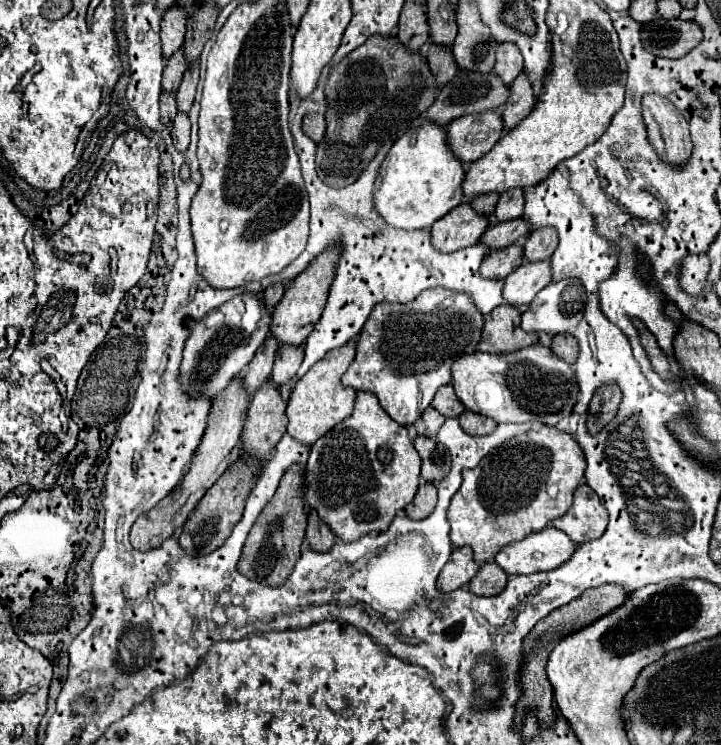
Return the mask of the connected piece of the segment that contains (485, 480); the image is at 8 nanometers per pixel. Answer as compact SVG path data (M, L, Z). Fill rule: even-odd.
M541 427L491 451L473 469L463 469L463 483L449 505L451 543L469 545L477 563L493 559L505 545L521 541L567 513L573 491L583 481L585 455L579 443L563 431Z

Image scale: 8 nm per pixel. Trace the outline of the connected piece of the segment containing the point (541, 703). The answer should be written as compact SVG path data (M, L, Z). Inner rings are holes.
M609 583L609 585L601 585L597 589L589 589L583 591L581 597L577 597L577 601L571 601L569 605L563 605L561 609L555 609L553 613L549 613L547 617L543 617L529 633L529 637L525 637L525 661L523 661L523 669L521 669L521 685L523 685L523 697L521 697L521 705L529 705L529 707L539 707L539 717L543 725L553 723L555 719L555 711L553 711L553 689L551 683L547 679L545 673L545 665L547 659L553 651L553 647L565 639L567 635L575 633L581 629L581 625L589 625L597 619L601 619L603 615L609 615L611 609L617 609L617 605L625 603L629 591L625 591L621 585Z

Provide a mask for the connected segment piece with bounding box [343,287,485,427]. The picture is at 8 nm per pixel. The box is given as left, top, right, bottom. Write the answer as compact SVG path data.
M443 287L427 289L409 303L379 303L361 329L357 355L343 375L343 385L353 387L355 391L369 391L377 395L381 407L389 413L389 417L395 419L399 425L407 427L415 423L431 405L435 391L451 381L453 361L459 355L477 351L483 321L485 319L469 293L457 293Z

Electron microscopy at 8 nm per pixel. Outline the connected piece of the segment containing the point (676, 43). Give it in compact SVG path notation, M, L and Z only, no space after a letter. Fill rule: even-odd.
M655 19L643 25L643 47L659 57L679 59L697 47L703 39L703 31L695 21L683 19Z

